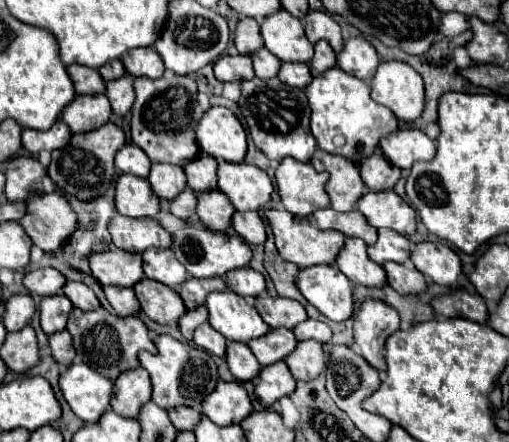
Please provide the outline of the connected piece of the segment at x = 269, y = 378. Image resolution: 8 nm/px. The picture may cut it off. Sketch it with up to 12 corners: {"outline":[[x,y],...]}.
{"outline":[[284,362],[262,368],[254,394],[270,408],[296,390]]}

